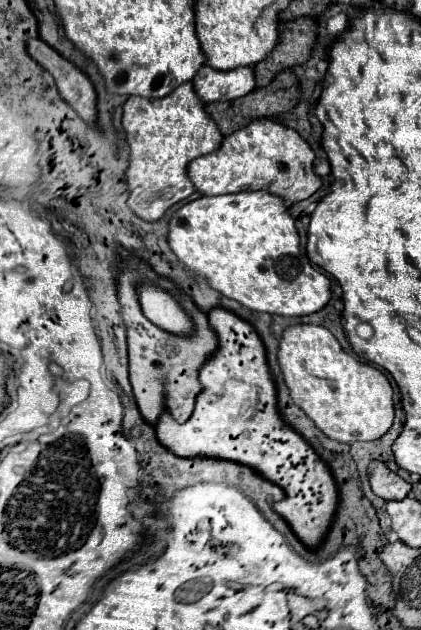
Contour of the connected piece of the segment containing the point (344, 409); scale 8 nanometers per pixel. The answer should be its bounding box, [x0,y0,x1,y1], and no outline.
[278,325,392,443]

